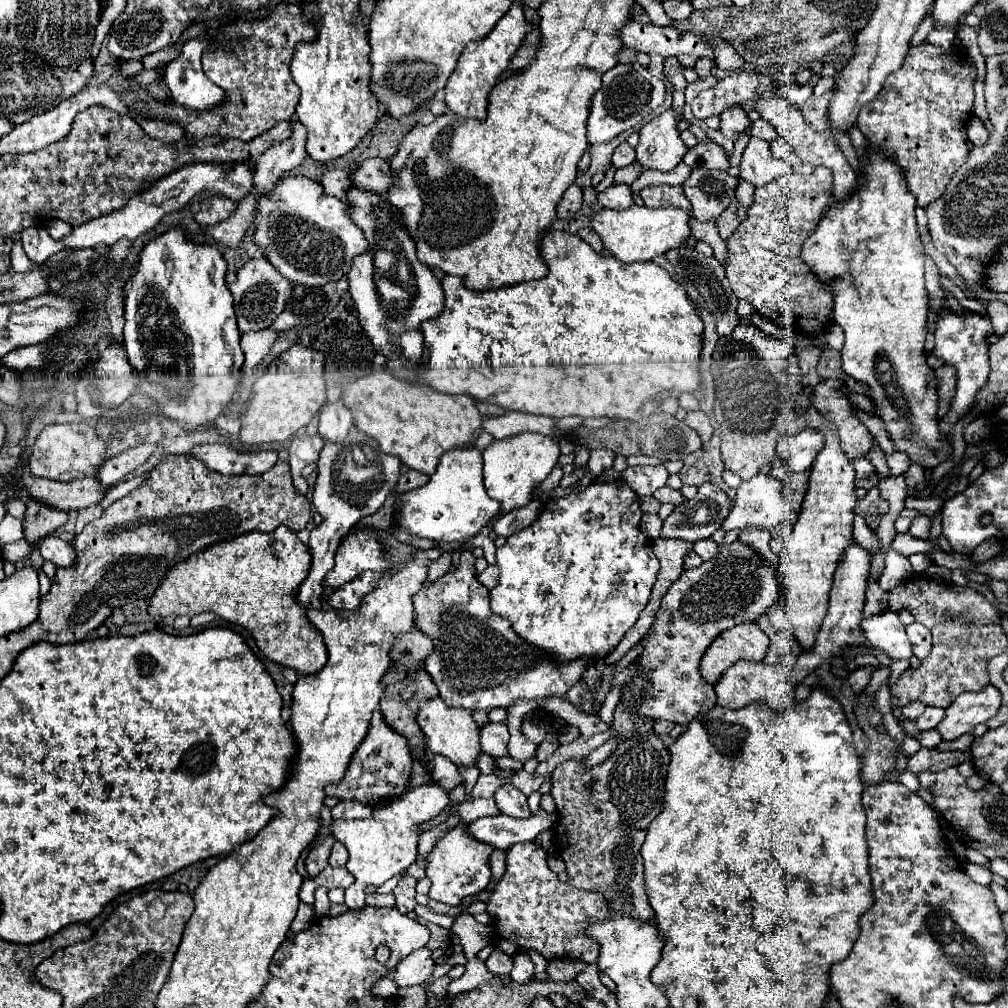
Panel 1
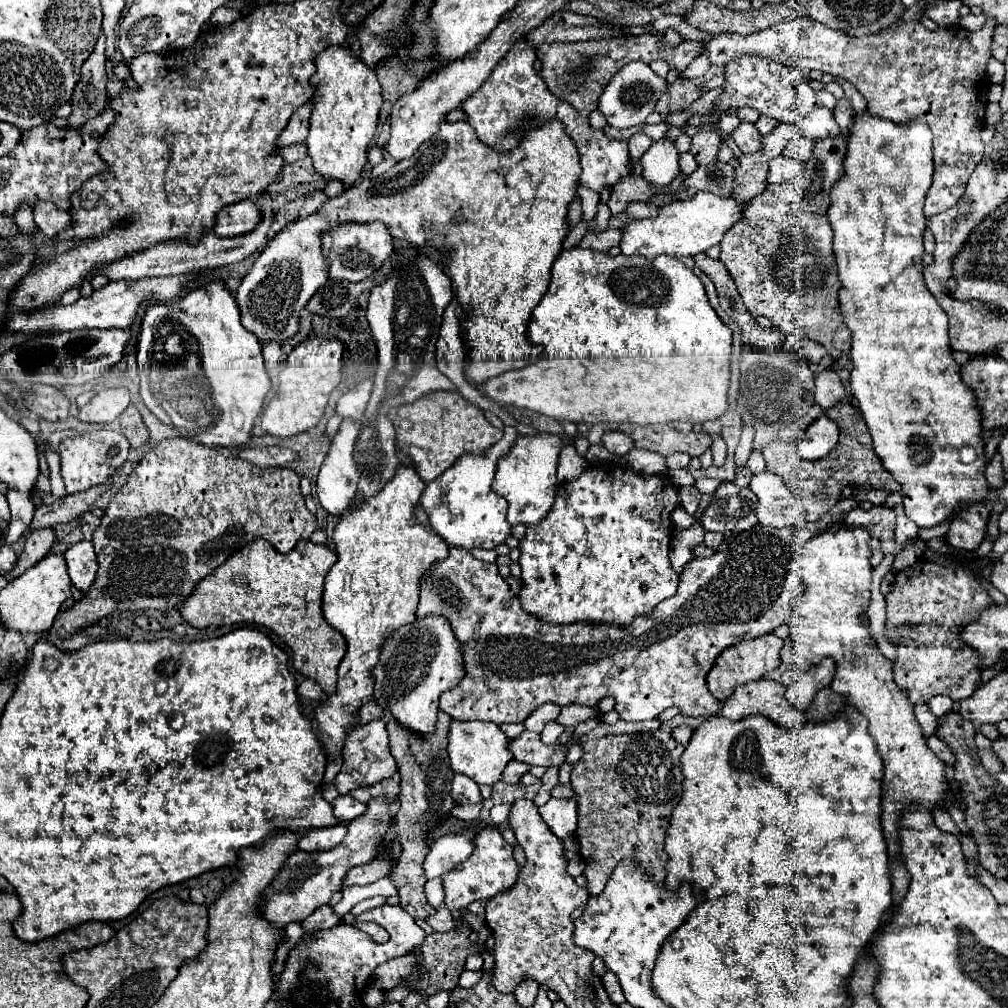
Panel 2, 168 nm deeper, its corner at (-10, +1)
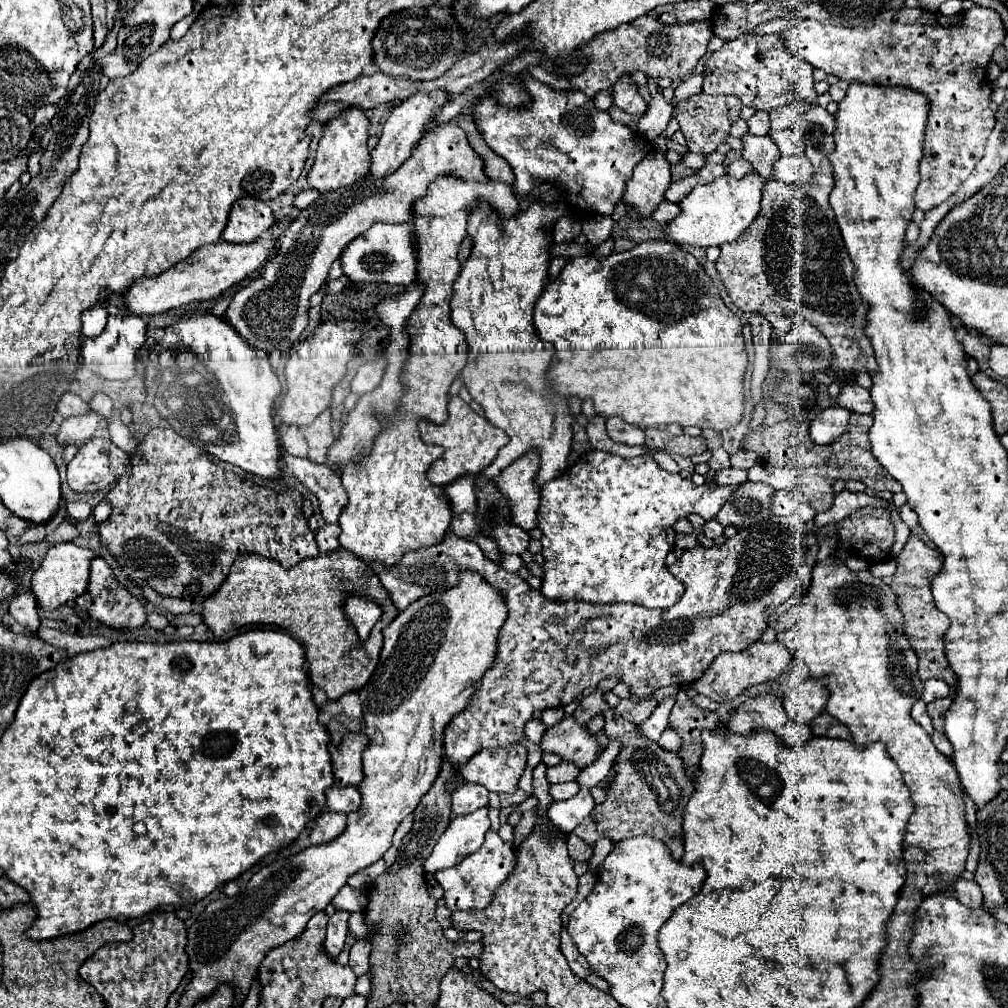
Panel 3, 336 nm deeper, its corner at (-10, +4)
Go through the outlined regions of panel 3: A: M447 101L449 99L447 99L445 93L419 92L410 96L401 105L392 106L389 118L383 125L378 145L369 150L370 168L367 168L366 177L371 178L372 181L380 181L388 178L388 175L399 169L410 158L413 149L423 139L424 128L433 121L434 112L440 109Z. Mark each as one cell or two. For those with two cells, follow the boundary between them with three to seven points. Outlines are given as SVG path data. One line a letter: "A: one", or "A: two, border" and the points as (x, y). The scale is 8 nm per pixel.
A: one

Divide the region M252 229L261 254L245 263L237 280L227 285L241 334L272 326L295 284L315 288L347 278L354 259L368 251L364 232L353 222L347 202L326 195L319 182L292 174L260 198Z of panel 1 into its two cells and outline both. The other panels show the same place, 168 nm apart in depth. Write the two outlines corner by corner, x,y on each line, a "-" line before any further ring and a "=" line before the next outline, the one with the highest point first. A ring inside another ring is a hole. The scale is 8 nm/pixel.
292,174
278,180
274,189
260,198
252,229
253,241
268,262
272,263
284,278
306,287
322,287
330,281
347,278
354,259
368,251
364,232
353,222
347,202
326,195
319,182
=
261,253
245,263
237,272
237,280
227,287
233,297
238,329
241,334
246,334
249,331
268,329
276,322
278,315
284,311
289,296
292,295
295,283
284,278
284,275
281,275
280,271
277,271
276,267
273,267

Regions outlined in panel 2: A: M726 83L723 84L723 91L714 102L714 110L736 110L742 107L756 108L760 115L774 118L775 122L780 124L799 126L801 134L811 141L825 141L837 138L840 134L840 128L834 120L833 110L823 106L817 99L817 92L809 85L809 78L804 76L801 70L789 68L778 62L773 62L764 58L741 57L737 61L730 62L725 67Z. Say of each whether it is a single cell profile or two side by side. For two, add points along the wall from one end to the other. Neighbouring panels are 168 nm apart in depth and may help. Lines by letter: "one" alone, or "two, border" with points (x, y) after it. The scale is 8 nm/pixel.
A: one

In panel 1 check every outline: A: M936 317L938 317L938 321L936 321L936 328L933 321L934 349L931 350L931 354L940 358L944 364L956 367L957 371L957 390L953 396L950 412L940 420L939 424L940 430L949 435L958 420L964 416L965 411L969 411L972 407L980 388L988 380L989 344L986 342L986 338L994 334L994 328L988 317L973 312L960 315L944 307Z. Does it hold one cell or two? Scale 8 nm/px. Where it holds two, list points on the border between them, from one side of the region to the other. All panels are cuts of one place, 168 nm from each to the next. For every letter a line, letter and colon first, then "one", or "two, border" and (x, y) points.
A: one

